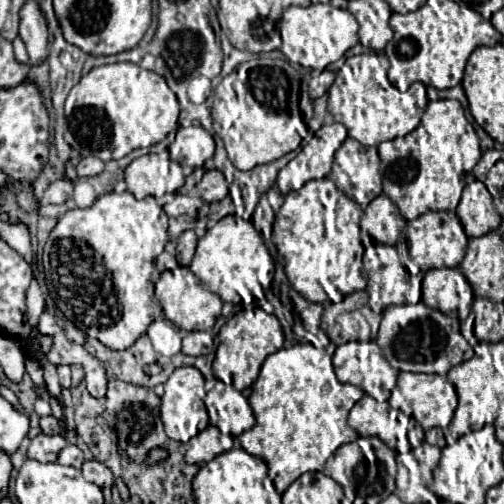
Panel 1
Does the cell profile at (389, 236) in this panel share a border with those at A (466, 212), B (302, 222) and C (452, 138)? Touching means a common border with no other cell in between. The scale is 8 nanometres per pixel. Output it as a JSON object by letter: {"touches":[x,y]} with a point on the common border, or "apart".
{"A":"apart","B":{"touches":[360,220]},"C":{"touches":[395,204]}}

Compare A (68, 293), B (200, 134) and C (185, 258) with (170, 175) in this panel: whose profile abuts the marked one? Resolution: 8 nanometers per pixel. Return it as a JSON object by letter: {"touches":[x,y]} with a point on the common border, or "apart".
{"A":{"touches":[139,198]},"B":{"touches":[172,159]},"C":"apart"}

